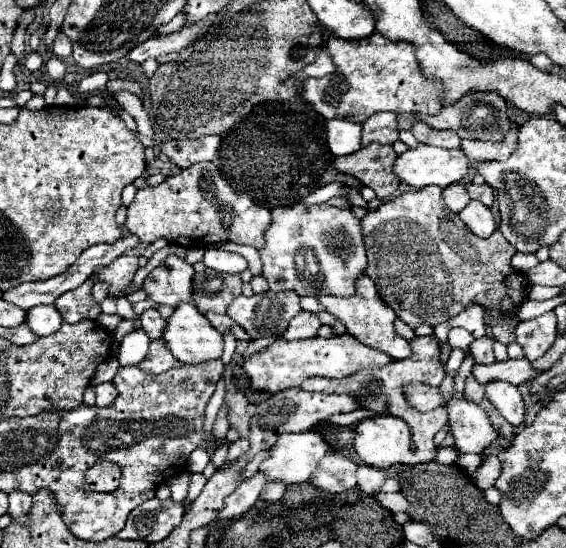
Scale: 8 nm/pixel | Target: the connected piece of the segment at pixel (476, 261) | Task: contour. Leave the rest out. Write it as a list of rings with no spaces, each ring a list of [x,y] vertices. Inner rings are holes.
[[[426,186],[418,192],[406,192],[390,202],[384,202],[374,212],[368,212],[362,222],[364,248],[368,254],[368,270],[366,274],[374,280],[380,298],[400,316],[410,328],[418,324],[436,326],[446,322],[448,318],[460,314],[468,304],[480,304],[486,310],[484,320],[494,324],[494,338],[502,344],[510,344],[514,340],[514,330],[510,328],[510,318],[514,316],[518,304],[526,300],[526,278],[524,274],[516,274],[510,266],[510,258],[514,254],[512,244],[496,230],[490,238],[474,236],[466,224],[444,206],[442,188]]]

